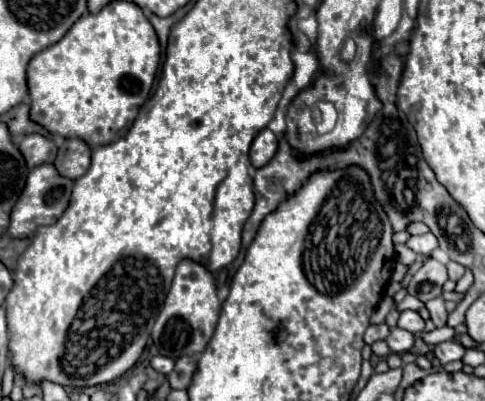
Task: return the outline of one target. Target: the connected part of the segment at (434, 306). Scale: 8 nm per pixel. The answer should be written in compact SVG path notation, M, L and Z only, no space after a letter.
M436 297L436 299L426 301L426 309L430 311L430 317L432 317L432 321L434 321L436 327L444 327L446 325L448 311L444 307L444 299L442 297Z

